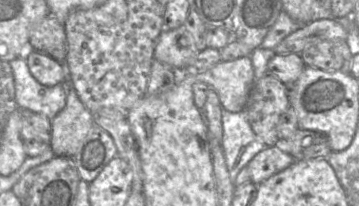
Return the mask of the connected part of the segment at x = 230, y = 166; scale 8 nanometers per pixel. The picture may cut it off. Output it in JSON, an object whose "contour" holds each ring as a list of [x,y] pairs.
{"contour":[[[222,108],[221,122],[221,146],[229,178],[234,184],[239,171],[266,146],[252,130],[244,111],[229,112]]]}

